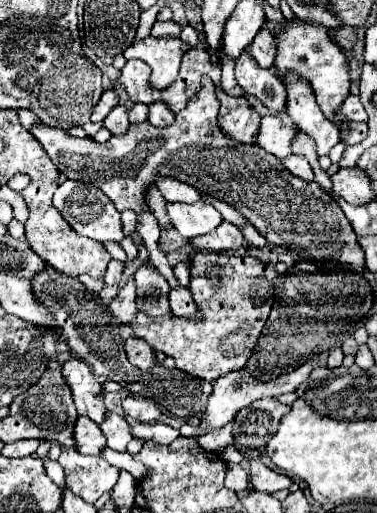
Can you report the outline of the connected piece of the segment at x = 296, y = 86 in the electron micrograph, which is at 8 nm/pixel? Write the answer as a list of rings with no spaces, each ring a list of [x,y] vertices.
[[[281,77],[287,87],[287,113],[295,121],[295,125],[315,141],[317,157],[329,155],[329,151],[339,143],[339,133],[333,129],[333,123],[317,109],[317,101],[313,101],[313,91],[305,81],[297,81],[297,77]]]

